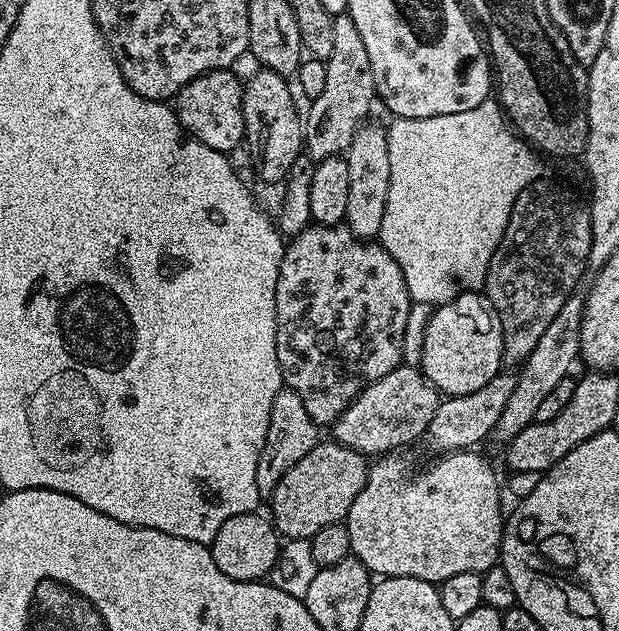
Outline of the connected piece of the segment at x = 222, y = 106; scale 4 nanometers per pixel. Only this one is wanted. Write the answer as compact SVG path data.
M229 68L212 70L196 77L188 86L184 86L172 101L174 113L182 124L182 129L196 137L204 146L220 150L227 154L246 139L244 126L244 98L242 97L243 81L238 81L237 71Z

